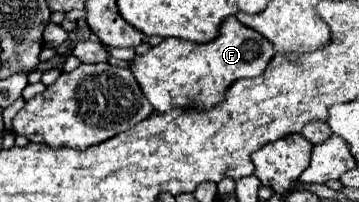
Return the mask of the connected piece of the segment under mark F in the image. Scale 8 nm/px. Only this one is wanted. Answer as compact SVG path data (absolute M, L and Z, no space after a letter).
M236 16L222 22L220 32L206 44L194 44L178 38L164 38L158 46L132 60L132 74L140 82L142 92L160 112L172 110L172 106L204 106L210 108L224 98L226 88L240 78L260 76L272 60L272 44L256 30L246 28Z

